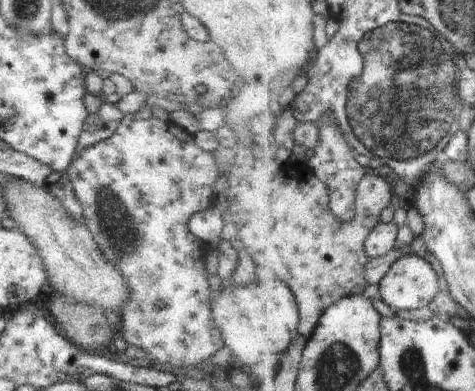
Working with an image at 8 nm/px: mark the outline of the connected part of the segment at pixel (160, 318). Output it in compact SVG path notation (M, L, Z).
M126 114L118 124L114 133L107 139L97 142L96 144L86 146L80 149L79 155L72 158L72 163L67 169L67 173L72 183L74 194L80 206L82 206L82 216L84 216L84 224L90 230L100 254L104 254L104 258L108 262L112 262L112 266L116 266L116 270L124 276L128 290L130 290L130 298L124 302L122 306L120 338L124 339L128 345L138 346L140 350L144 350L148 356L152 356L162 364L170 364L170 366L186 368L188 366L198 366L205 362L208 358L212 358L220 348L225 345L224 339L220 334L216 324L212 322L212 288L208 282L208 271L206 270L206 256L211 250L210 244L202 239L194 236L188 228L188 220L192 214L202 212L206 206L212 204L212 184L218 178L218 170L216 170L216 159L214 154L202 150L194 140L194 135L178 128L173 120L163 121L158 117L150 119L142 119L134 114Z

